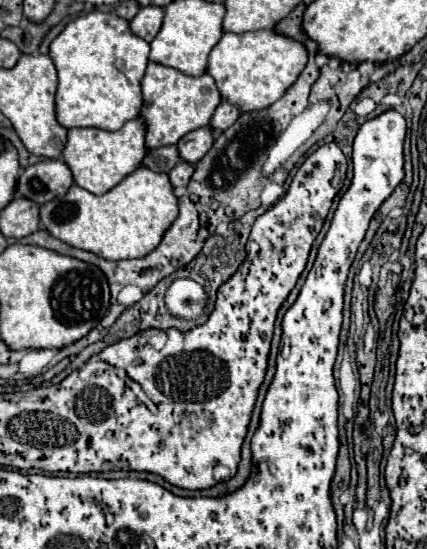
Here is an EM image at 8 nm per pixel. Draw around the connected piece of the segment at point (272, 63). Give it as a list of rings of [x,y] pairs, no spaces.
[[[270,30],[256,32],[226,32],[222,40],[212,48],[208,58],[208,74],[216,80],[216,86],[224,100],[236,104],[242,112],[262,110],[280,100],[286,90],[296,82],[308,62],[308,50],[300,40]]]

